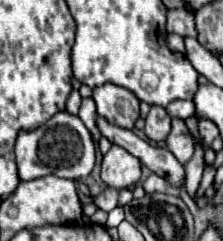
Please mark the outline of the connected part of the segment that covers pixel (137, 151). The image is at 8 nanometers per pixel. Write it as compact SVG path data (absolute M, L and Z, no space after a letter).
M97 114L97 128L99 128L101 136L105 136L111 144L117 144L117 146L125 148L127 152L131 152L133 156L137 156L141 160L141 164L145 164L151 172L167 178L173 186L183 186L185 170L167 148L151 146L149 142L135 136L131 130L109 124L99 114Z

